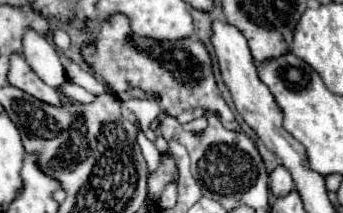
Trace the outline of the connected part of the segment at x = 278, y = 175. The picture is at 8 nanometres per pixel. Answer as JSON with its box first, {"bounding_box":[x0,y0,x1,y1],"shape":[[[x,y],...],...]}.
{"bounding_box":[268,165,294,197],"shape":[[[278,165],[272,173],[270,173],[270,181],[268,181],[268,187],[272,191],[274,197],[284,197],[288,195],[292,189],[294,189],[294,183],[292,183],[292,175],[286,167]]]}

